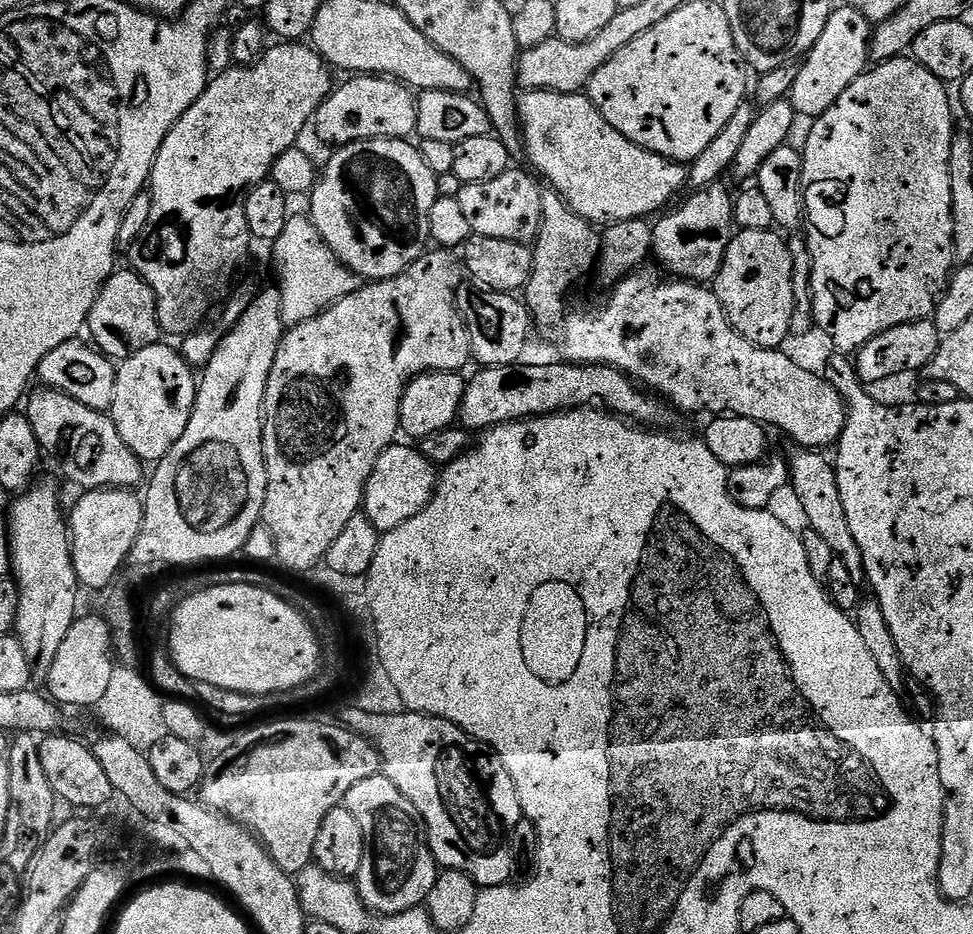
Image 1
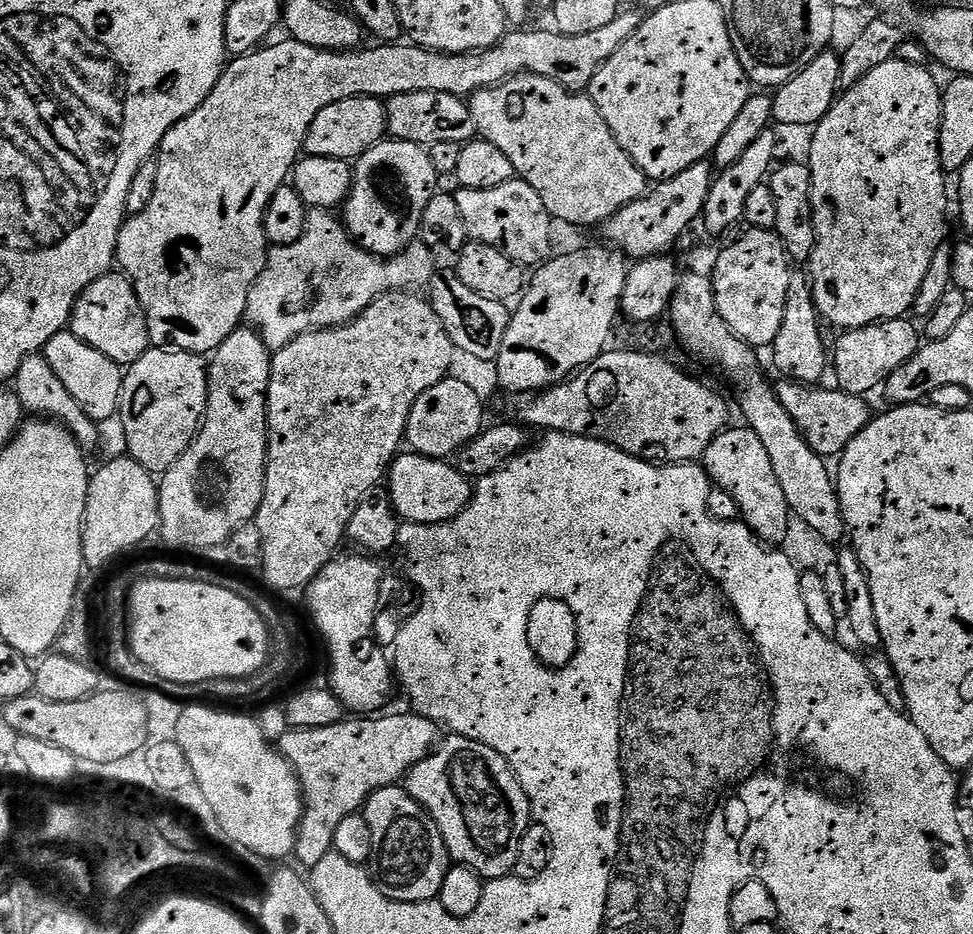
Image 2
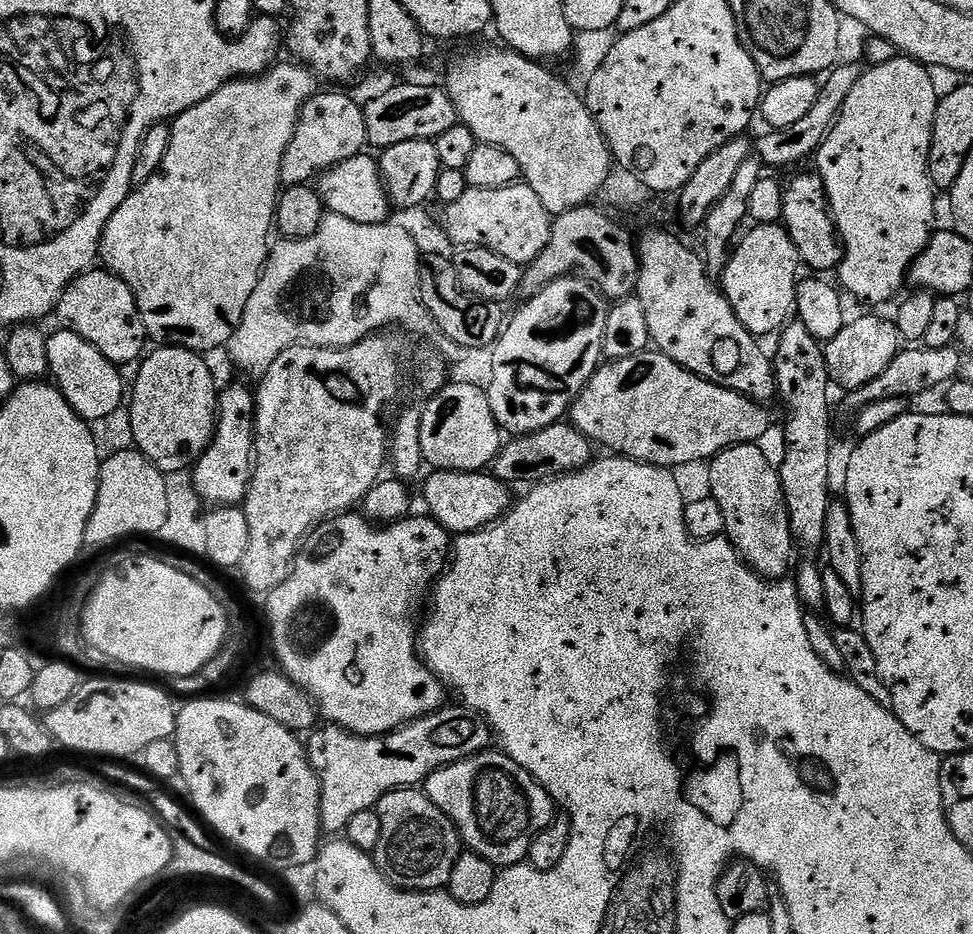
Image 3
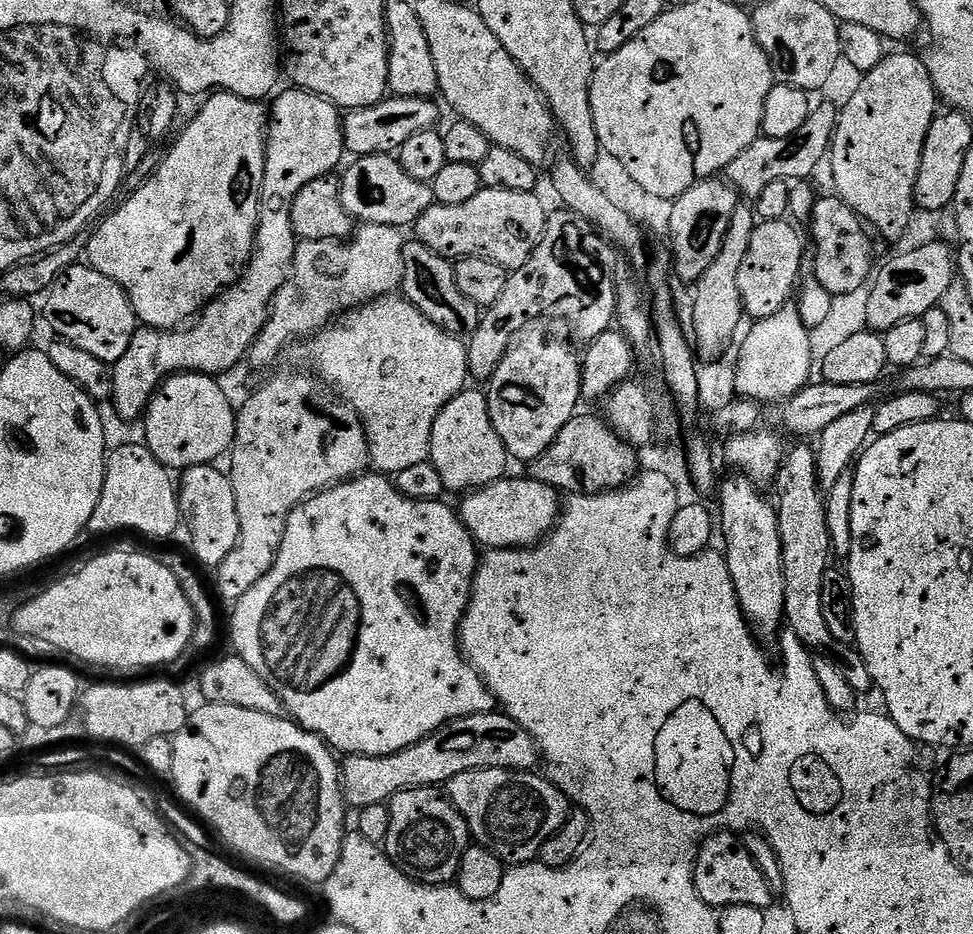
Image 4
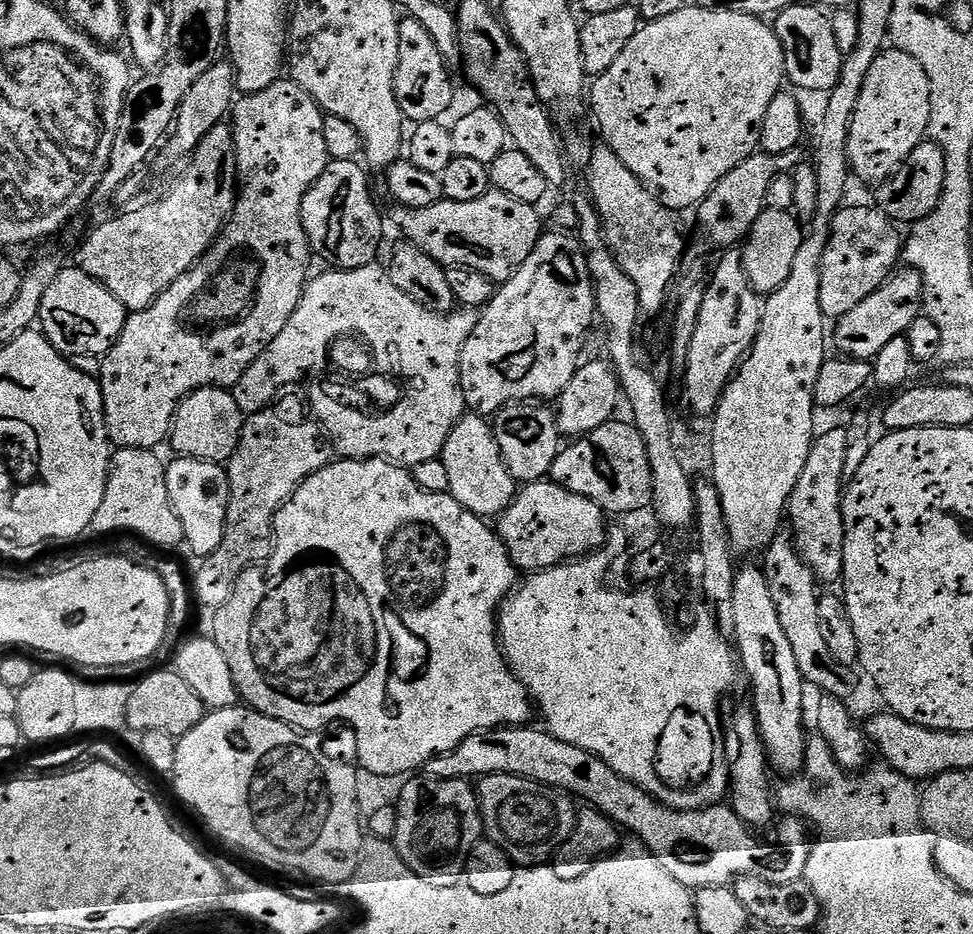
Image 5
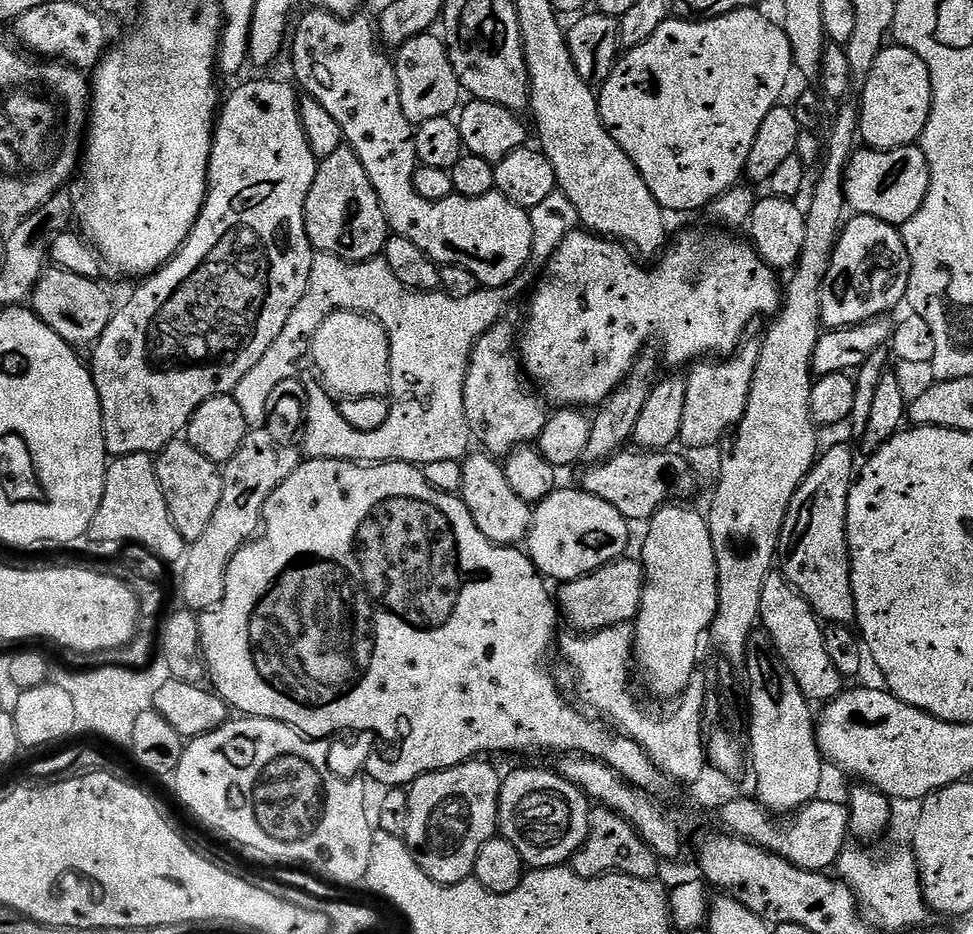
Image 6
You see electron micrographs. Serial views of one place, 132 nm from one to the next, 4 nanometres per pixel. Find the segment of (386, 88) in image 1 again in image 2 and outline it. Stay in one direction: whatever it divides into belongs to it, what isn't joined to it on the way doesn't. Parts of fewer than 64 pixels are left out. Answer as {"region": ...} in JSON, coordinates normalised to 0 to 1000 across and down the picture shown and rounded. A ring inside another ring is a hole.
{"region":[[[365,103],[335,113],[324,126],[312,149],[311,162],[318,167],[365,173],[376,161],[397,146],[395,111],[382,103]]]}

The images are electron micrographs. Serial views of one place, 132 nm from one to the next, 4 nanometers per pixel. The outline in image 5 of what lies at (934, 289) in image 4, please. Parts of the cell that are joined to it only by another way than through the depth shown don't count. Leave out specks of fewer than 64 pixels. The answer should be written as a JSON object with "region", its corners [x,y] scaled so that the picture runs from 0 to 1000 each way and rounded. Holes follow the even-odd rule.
{"region":[[[929,285],[920,293],[914,296],[913,301],[894,319],[889,319],[887,323],[882,323],[878,332],[874,332],[869,337],[862,339],[859,351],[859,368],[864,373],[868,382],[878,385],[899,385],[902,375],[906,370],[913,369],[917,363],[930,359],[939,345],[950,334],[950,303],[945,291],[936,285]]]}

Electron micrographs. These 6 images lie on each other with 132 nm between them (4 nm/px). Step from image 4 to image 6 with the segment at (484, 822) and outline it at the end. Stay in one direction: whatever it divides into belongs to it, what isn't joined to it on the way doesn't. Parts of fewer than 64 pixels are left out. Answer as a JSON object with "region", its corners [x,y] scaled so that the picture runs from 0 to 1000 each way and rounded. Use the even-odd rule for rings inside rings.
{"region":[[[534,822],[517,832],[514,840],[514,881],[512,891],[523,899],[544,930],[573,929],[583,926],[588,915],[598,906],[604,892],[606,858],[595,844],[578,833],[570,824]]]}

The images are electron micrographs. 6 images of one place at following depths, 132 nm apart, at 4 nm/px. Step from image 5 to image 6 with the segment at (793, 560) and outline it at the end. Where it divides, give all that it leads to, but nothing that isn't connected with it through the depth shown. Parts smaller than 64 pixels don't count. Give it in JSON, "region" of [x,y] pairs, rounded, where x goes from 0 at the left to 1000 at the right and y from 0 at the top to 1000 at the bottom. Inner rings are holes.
{"region":[[[793,611],[783,623],[783,645],[781,646],[780,671],[788,677],[795,687],[808,717],[820,730],[824,743],[831,751],[850,752],[868,740],[869,726],[861,722],[857,709],[849,701],[849,687],[847,686],[848,669],[839,654],[824,640],[824,636],[801,611]]]}

